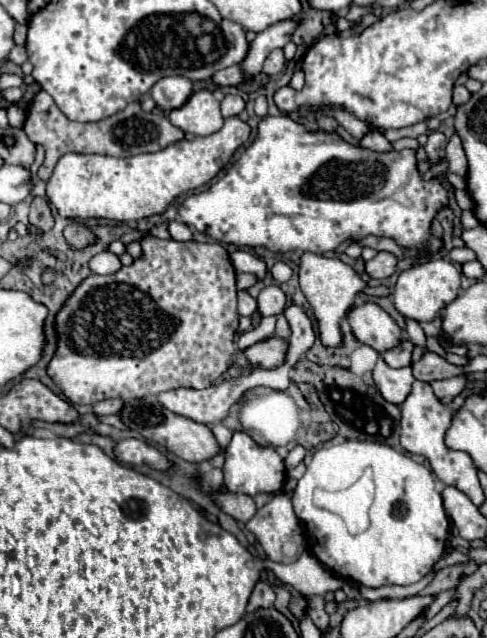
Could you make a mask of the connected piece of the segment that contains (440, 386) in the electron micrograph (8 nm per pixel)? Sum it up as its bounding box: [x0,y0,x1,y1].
[430,375,466,403]

